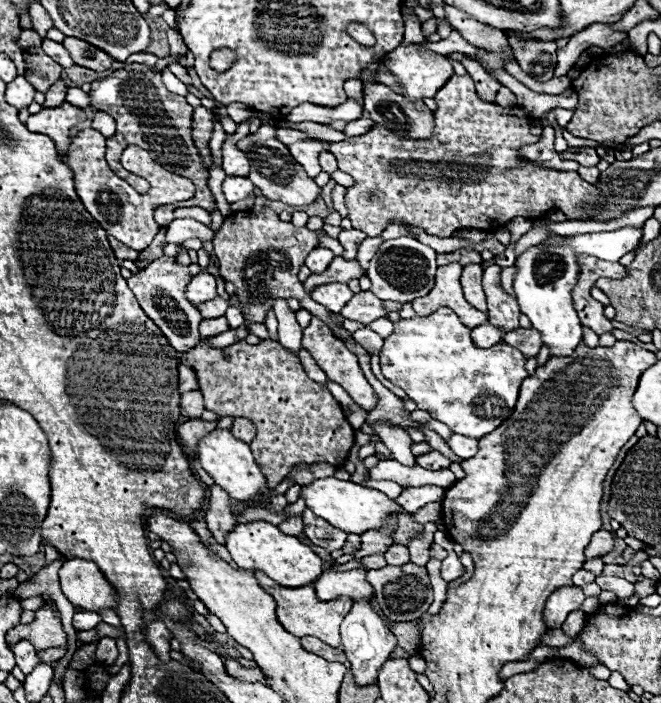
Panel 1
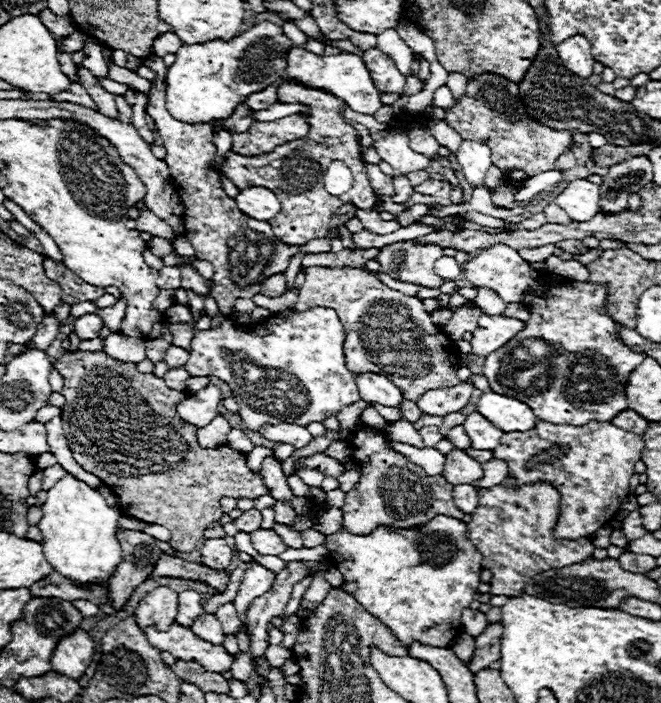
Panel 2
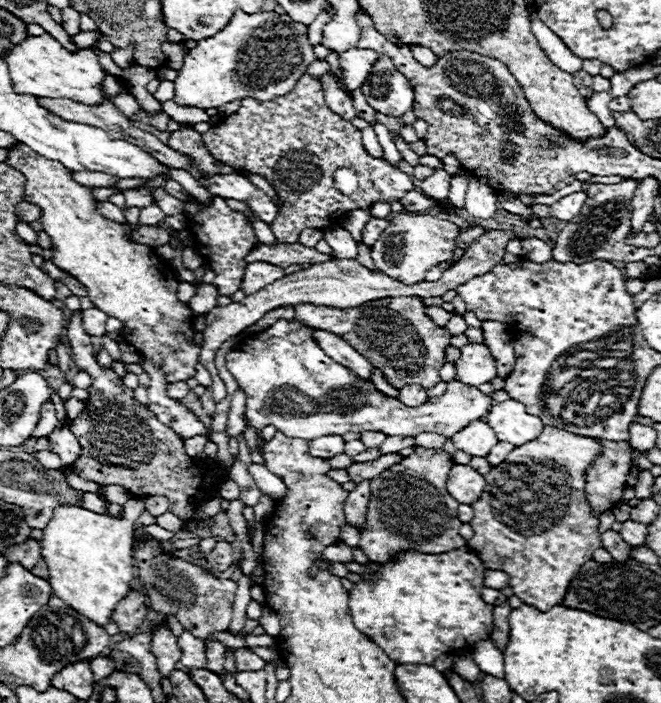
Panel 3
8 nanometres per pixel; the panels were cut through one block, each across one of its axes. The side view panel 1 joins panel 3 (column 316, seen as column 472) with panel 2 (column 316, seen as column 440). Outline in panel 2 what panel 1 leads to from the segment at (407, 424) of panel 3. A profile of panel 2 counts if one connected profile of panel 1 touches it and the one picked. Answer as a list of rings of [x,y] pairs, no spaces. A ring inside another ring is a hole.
[[[312,308],[306,312],[294,312],[292,316],[280,318],[270,316],[266,326],[234,326],[230,320],[224,320],[216,330],[194,332],[190,358],[186,362],[186,372],[190,376],[216,376],[224,380],[234,392],[238,402],[238,416],[244,426],[252,432],[258,432],[266,424],[300,424],[308,426],[310,422],[322,422],[328,416],[336,416],[342,408],[360,400],[354,374],[348,372],[344,360],[344,328],[330,308]]]

